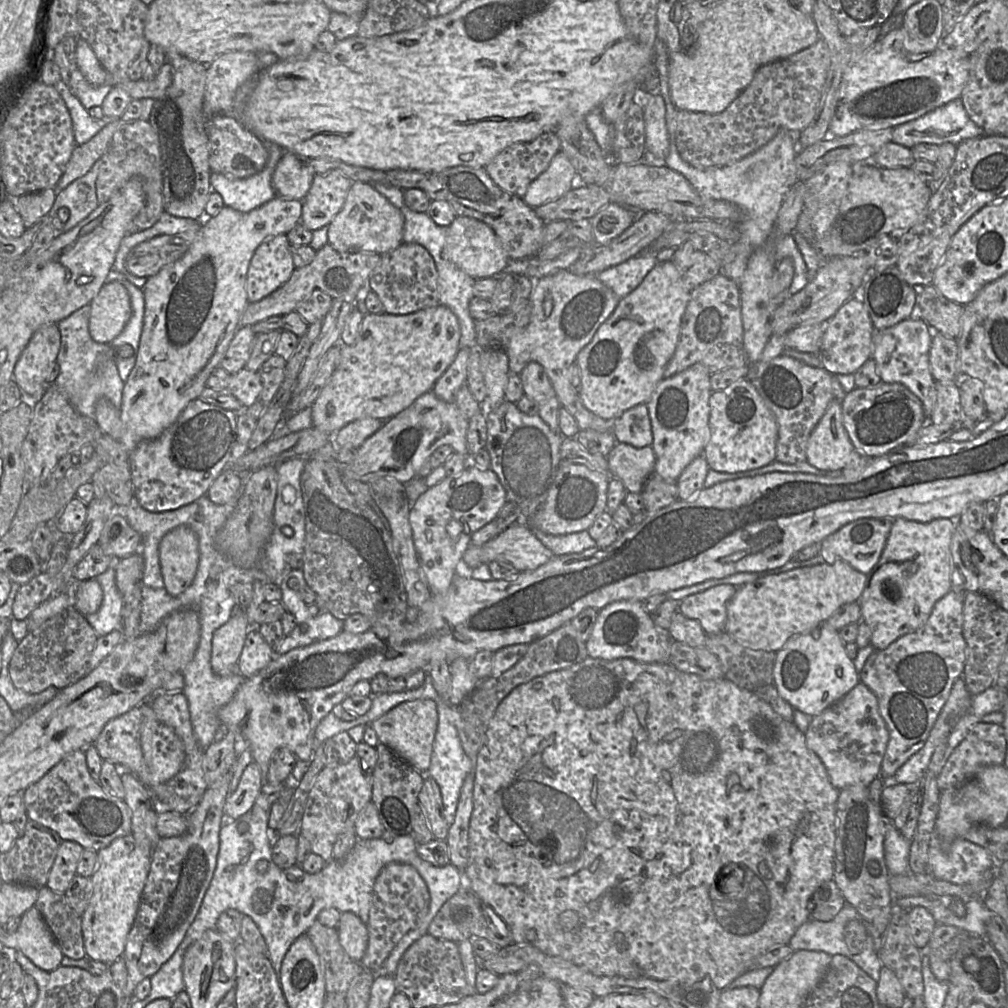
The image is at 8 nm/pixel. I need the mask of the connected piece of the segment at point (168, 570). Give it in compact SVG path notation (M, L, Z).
M178 526L163 536L159 562L164 588L171 596L179 596L192 584L199 554L198 537L189 527Z

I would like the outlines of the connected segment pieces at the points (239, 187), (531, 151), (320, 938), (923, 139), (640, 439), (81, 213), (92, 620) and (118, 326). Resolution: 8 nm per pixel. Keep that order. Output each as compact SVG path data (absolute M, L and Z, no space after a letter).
M266 143L269 159L263 170L243 179L212 172L212 190L218 192L224 204L241 213L256 209L276 197L272 174L284 150L277 144Z
M544 132L530 142L516 143L503 149L485 166L485 170L500 188L523 198L530 183L549 167L559 151L560 143L555 133Z
M316 920L304 934L310 938L319 955L327 994L347 994L354 978L366 969L345 952L336 928L327 927Z
M957 98L915 120L893 127L891 141L911 149L921 143L958 145L967 139L984 135L986 132L969 118L961 98Z
M638 404L611 423L611 432L619 443L629 444L635 448L651 446L653 434L646 404Z
M99 159L84 176L74 180L67 187L56 193L56 198L48 217L53 218L56 216L61 207L68 208L70 217L64 224L63 231L72 229L98 206L96 179L101 165L102 160Z
M114 565L109 566L105 572L96 576L101 586L103 598L98 610L89 615L83 615L92 626L97 636L104 636L123 627L123 596L115 582Z
M110 278L89 306L89 333L98 343L111 343L131 317L129 293L116 279Z

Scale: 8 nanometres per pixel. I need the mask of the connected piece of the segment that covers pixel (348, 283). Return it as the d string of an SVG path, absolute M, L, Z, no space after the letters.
M327 243L316 251L310 264L295 268L289 280L277 290L260 301L249 302L240 320L240 326L253 326L269 317L284 316L296 311L297 306L307 300L316 289L328 294L332 299L356 300L357 294L363 294L367 288L370 275L381 261L381 257L381 254L367 251L341 253Z

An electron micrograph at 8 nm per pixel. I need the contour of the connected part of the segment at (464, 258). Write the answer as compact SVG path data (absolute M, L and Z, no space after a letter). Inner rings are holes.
M456 216L449 225L444 257L475 280L501 276L511 259L490 226L467 216Z

